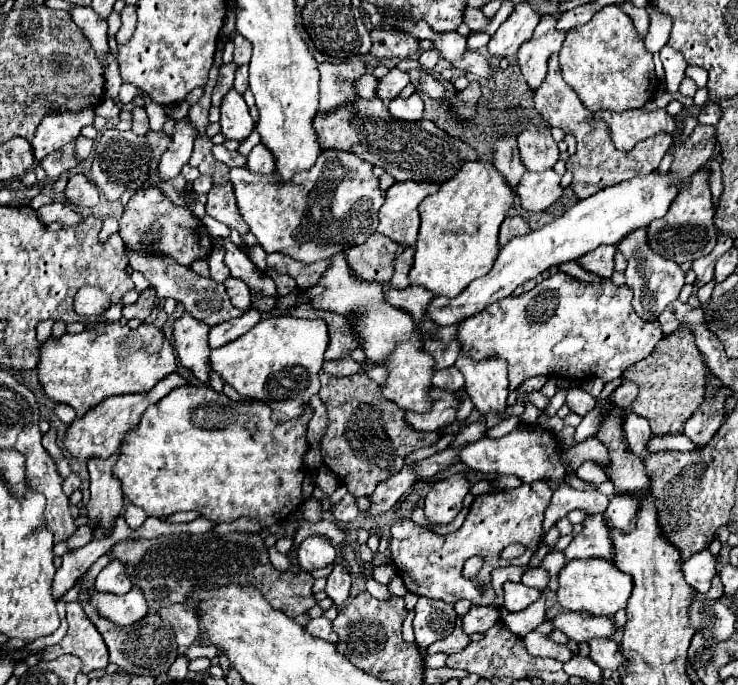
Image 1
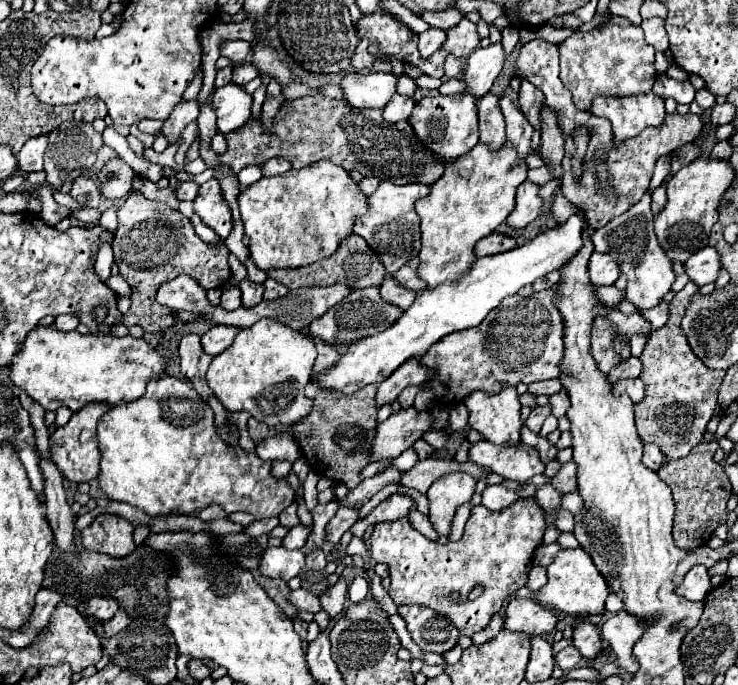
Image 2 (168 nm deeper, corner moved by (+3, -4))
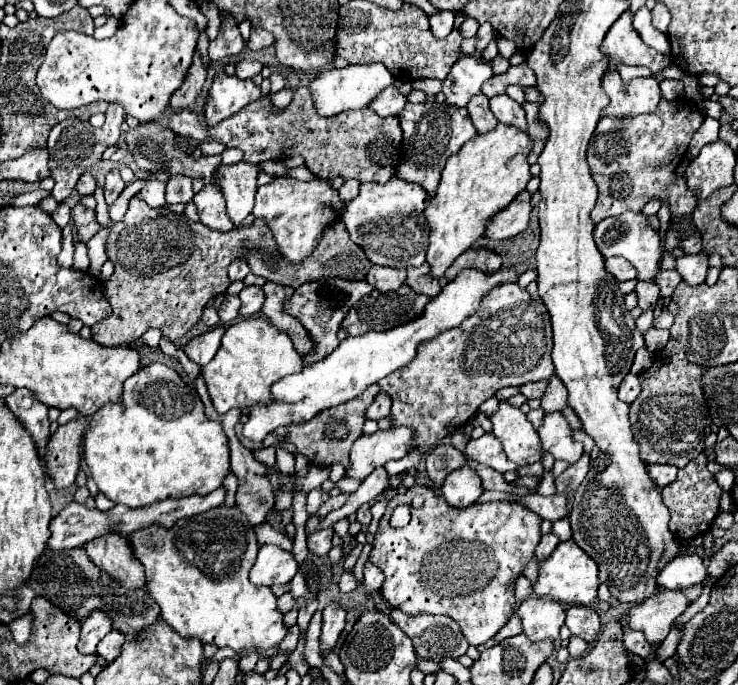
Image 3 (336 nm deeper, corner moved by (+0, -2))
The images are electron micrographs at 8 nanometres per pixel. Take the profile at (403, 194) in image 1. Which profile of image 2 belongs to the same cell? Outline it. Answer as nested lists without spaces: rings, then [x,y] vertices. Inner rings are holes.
[[[381,181],[379,187],[367,197],[369,211],[355,221],[353,233],[363,237],[367,245],[379,255],[385,271],[393,275],[399,271],[407,261],[419,255],[421,251],[421,231],[419,231],[419,217],[415,213],[415,201],[429,193],[427,185],[411,183],[411,185],[391,185],[391,181]]]

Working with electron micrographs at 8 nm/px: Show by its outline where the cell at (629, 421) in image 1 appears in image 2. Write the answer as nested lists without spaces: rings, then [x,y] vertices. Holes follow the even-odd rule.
[[[647,443],[647,445],[643,447],[643,459],[641,459],[641,461],[643,461],[643,465],[649,467],[651,471],[659,471],[659,469],[665,465],[667,457],[663,457],[663,453],[659,451],[657,445]]]

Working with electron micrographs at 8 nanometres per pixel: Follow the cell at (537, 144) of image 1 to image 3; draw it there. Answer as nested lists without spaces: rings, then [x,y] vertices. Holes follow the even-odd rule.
[[[506,93],[498,95],[498,97],[492,97],[490,99],[490,109],[492,109],[492,113],[496,115],[496,119],[500,123],[518,127],[520,131],[528,131],[528,127],[526,127],[526,113],[524,113],[522,105],[518,105]]]

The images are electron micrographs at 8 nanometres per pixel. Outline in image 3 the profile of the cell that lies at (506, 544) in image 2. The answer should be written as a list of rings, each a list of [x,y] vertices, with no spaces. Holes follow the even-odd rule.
[[[416,485],[404,495],[396,495],[388,503],[388,509],[374,535],[370,561],[386,575],[382,595],[392,607],[404,611],[406,615],[448,615],[460,625],[468,643],[476,647],[492,639],[516,611],[514,581],[534,557],[536,545],[542,537],[540,523],[542,519],[538,515],[518,503],[492,501],[474,503],[466,509],[454,509],[444,501],[444,497],[438,497],[426,487]],[[416,495],[422,497],[422,505],[414,505]],[[398,505],[408,505],[412,513],[412,521],[404,529],[390,527],[390,515]],[[442,543],[458,543],[458,547],[462,547],[462,543],[466,543],[466,547],[486,547],[486,563],[490,563],[490,571],[486,571],[486,583],[482,583],[482,587],[474,587],[474,591],[470,591],[470,595],[462,595],[462,599],[442,599],[442,595],[434,595],[434,591],[422,583],[422,563],[426,563],[426,555],[430,555],[430,551],[438,551]]]

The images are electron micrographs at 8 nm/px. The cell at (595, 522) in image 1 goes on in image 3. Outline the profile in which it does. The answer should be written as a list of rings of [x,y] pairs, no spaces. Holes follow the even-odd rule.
[[[528,493],[528,495],[520,495],[518,497],[518,503],[528,507],[530,511],[538,513],[542,519],[548,519],[548,521],[558,521],[558,519],[564,519],[568,515],[568,509],[566,509],[566,497],[564,495],[550,495],[550,497],[542,497],[538,493]]]

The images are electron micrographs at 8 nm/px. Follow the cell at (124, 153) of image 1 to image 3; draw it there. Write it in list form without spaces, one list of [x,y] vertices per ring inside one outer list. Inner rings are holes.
[[[112,169],[108,175],[106,175],[106,185],[104,185],[104,195],[106,195],[106,203],[110,205],[120,193],[122,193],[122,189],[126,187],[126,183],[122,181],[122,177],[120,177],[120,173],[118,173],[118,169]],[[108,195],[112,197],[112,199],[108,199]]]

